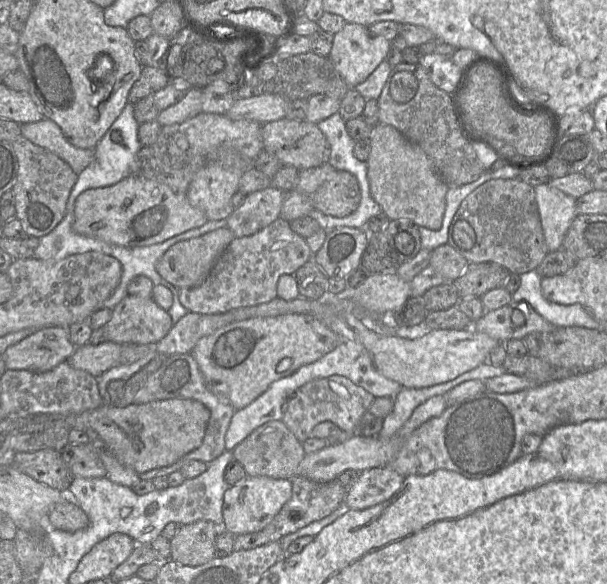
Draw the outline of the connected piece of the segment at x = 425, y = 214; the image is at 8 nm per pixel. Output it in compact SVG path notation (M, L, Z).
M377 123L370 135L367 178L370 194L389 220L410 220L419 227L440 229L449 186L437 174L425 152L396 128Z

